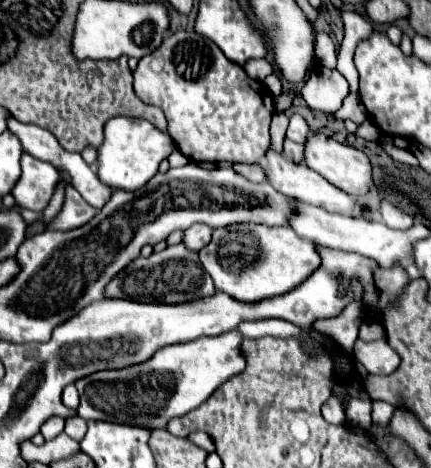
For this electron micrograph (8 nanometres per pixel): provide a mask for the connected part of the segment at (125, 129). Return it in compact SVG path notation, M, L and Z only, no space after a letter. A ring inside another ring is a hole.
M114 117L104 127L104 143L98 149L98 179L112 189L140 189L156 173L160 161L164 161L174 151L174 141L168 133L160 131L146 119L138 117Z

